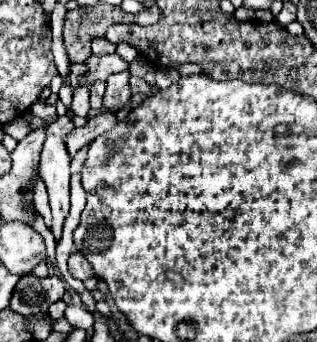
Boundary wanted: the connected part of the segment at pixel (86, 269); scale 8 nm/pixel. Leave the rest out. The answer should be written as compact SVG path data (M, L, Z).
M79 252L71 254L67 264L69 264L69 272L71 272L75 278L79 278L79 280L85 280L85 278L93 276L93 272L91 272L91 266L87 266L85 258L83 258Z

